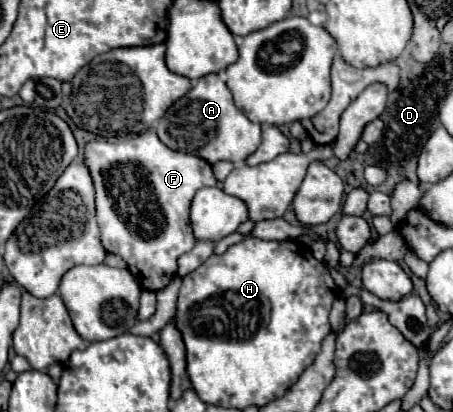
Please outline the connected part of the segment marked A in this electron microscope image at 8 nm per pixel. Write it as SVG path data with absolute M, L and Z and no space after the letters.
M206 74L196 80L194 88L176 100L158 120L156 134L168 148L200 156L210 164L220 160L228 160L236 166L244 164L244 160L260 146L260 124L250 122L246 114L234 106L232 94L218 74Z

